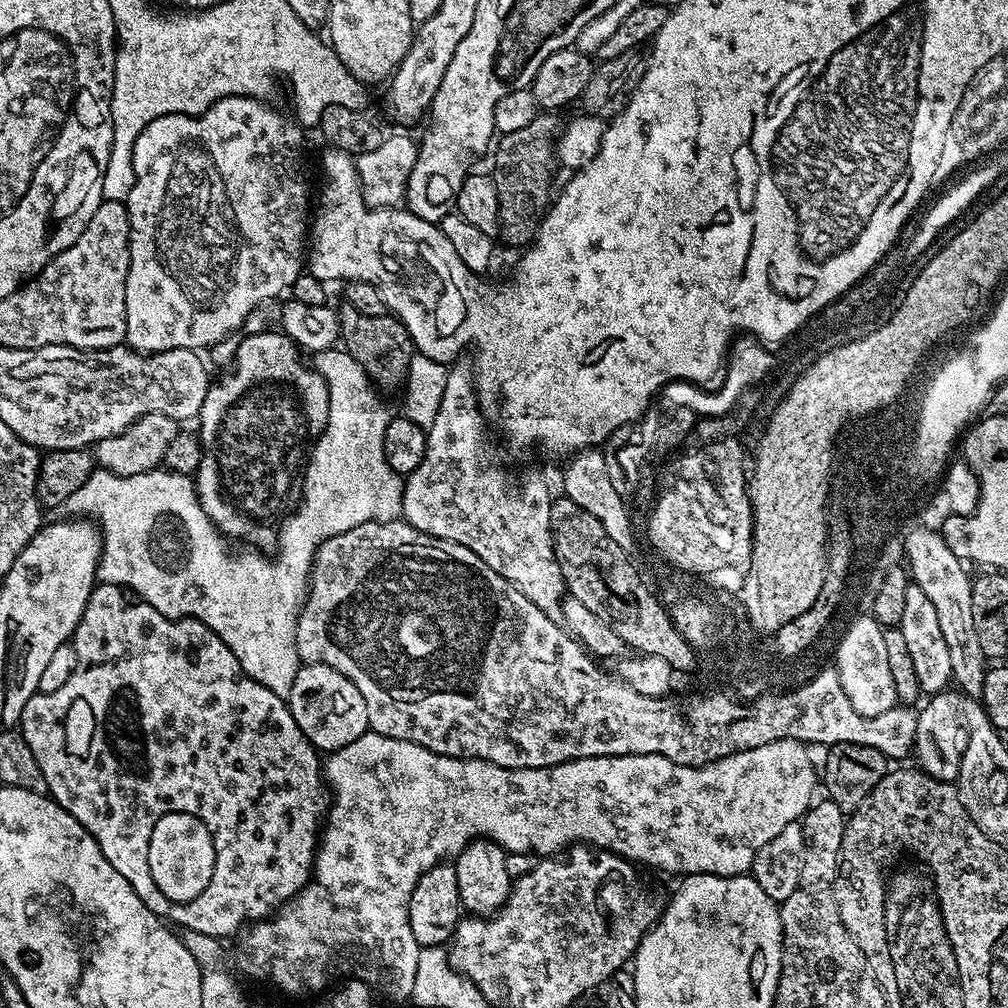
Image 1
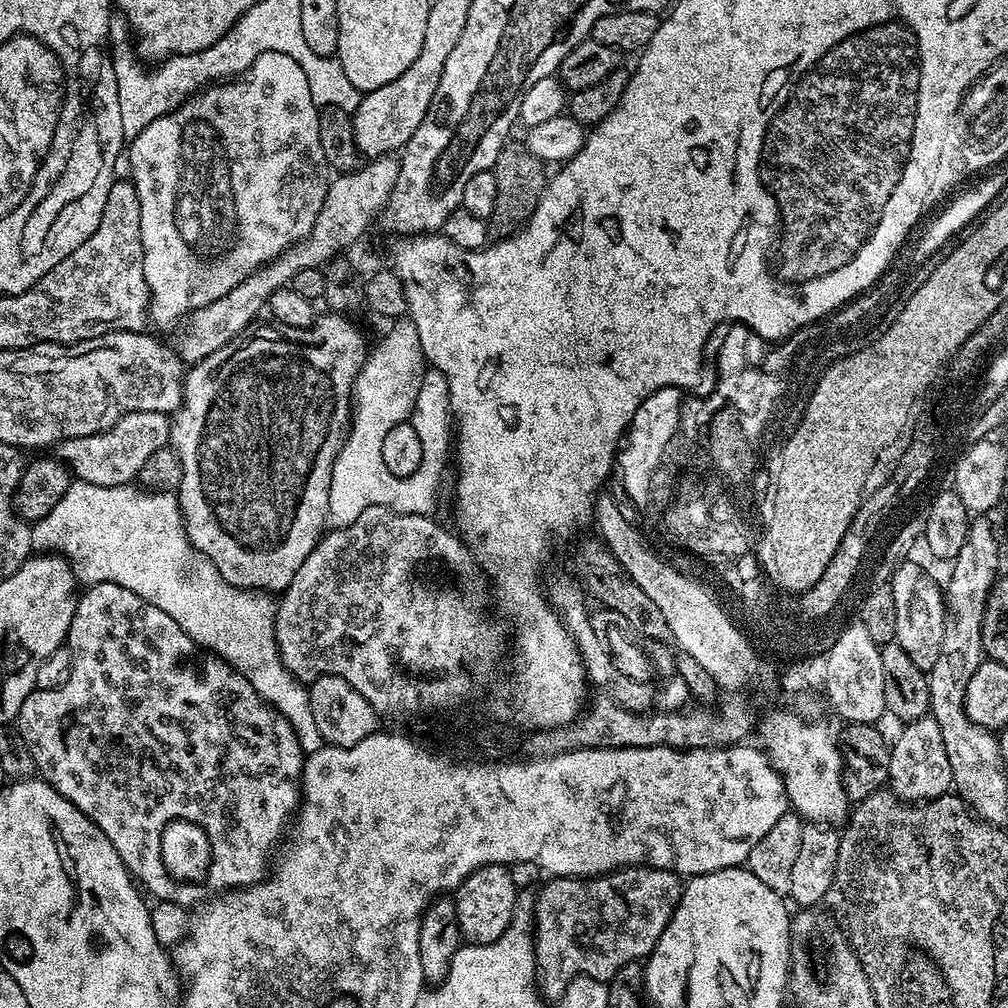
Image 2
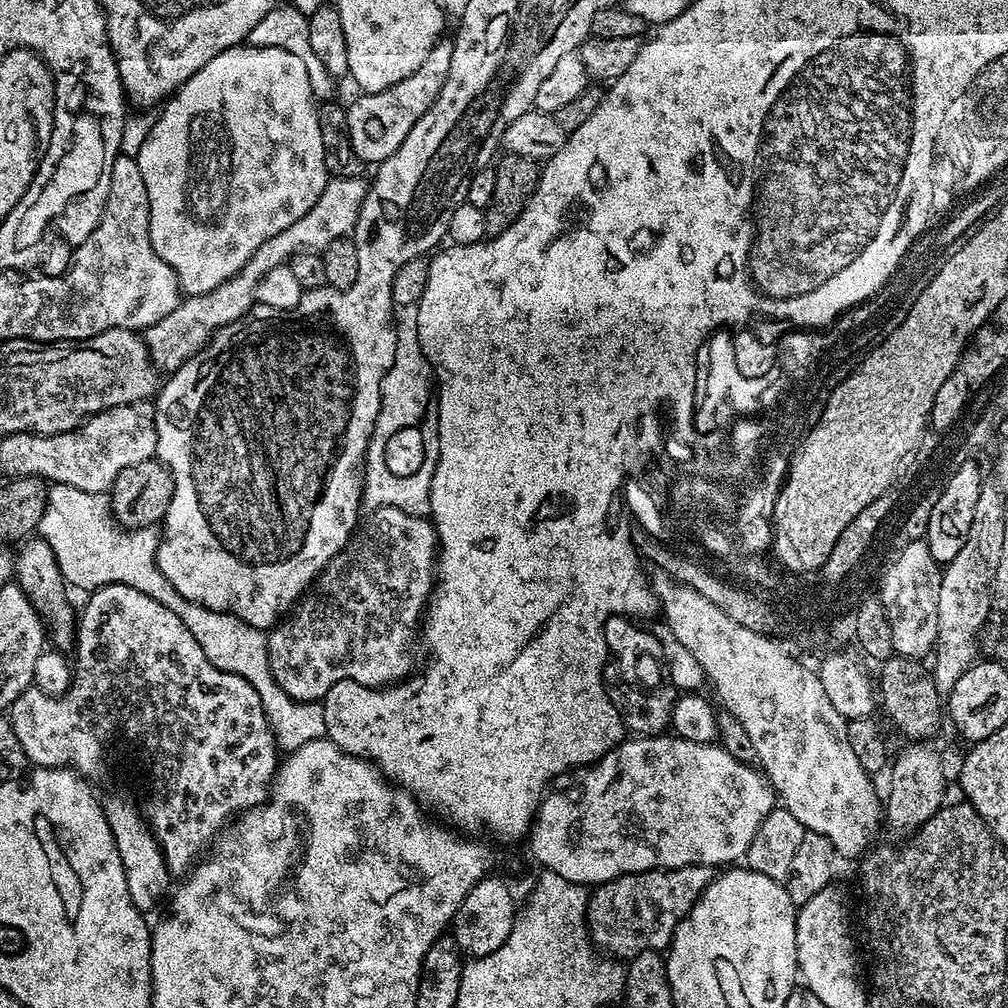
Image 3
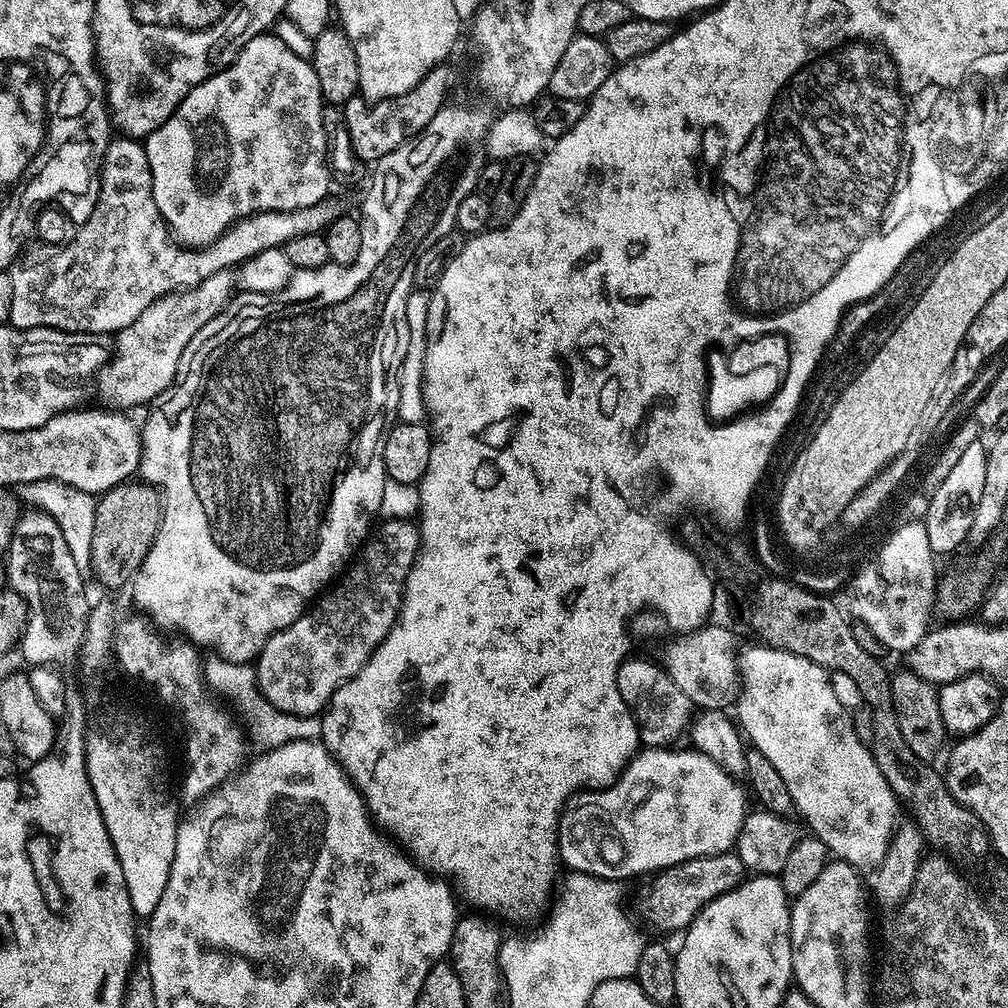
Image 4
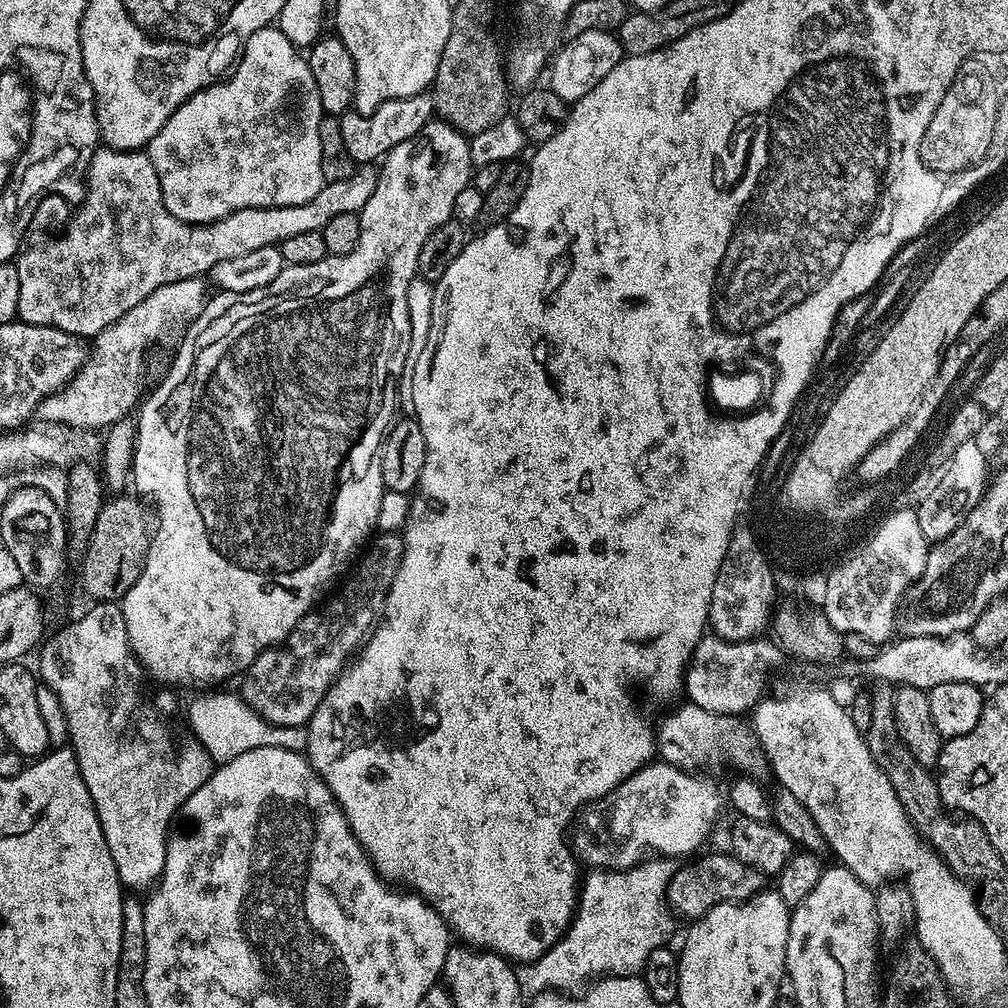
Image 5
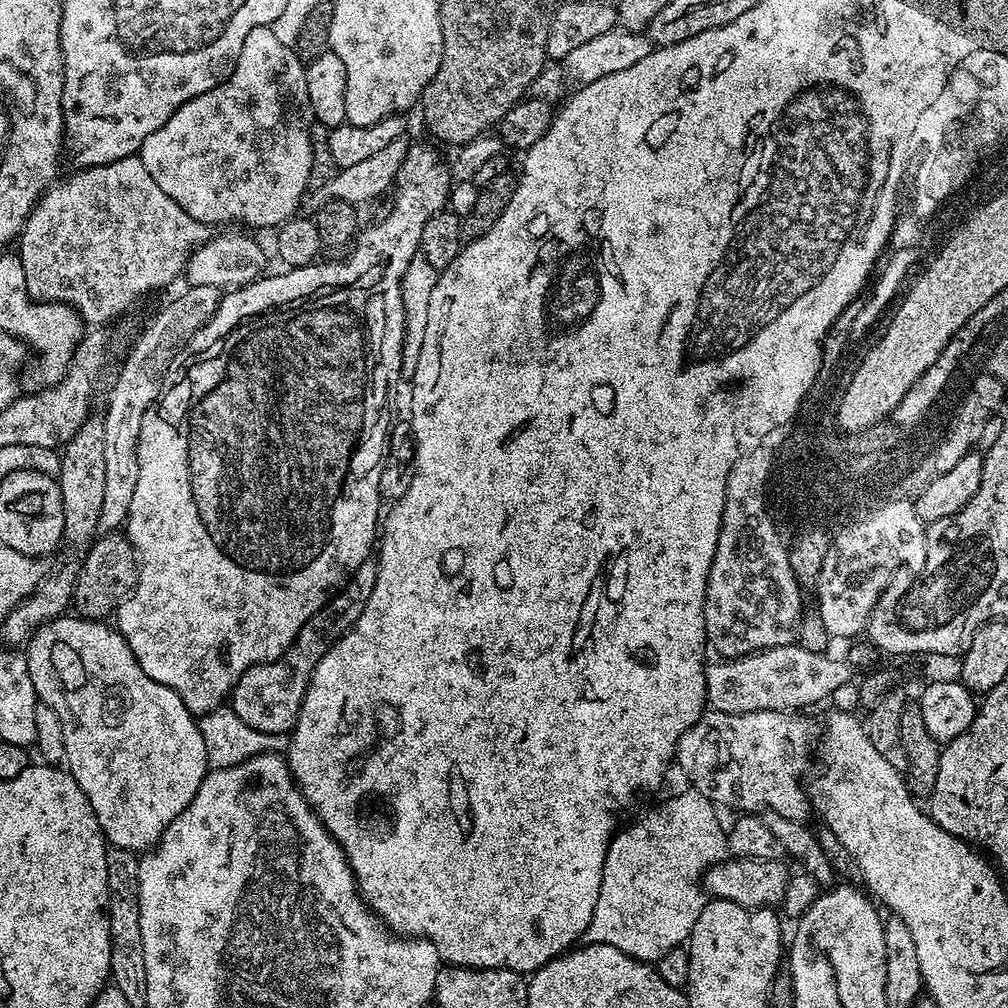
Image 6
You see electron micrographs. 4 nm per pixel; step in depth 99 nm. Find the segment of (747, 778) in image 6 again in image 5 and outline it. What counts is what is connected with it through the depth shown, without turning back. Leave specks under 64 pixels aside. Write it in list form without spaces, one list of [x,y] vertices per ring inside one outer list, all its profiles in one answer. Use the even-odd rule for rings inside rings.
[[[684,702],[681,708],[676,708],[664,721],[660,728],[655,729],[654,743],[659,759],[665,764],[672,764],[676,768],[685,770],[700,770],[703,764],[708,764],[711,760],[724,759],[737,768],[737,773],[745,777],[760,778],[763,772],[769,771],[770,765],[768,757],[764,755],[764,748],[760,745],[759,738],[756,737],[756,731],[752,729],[751,723],[739,715],[715,716],[707,710],[691,702]]]

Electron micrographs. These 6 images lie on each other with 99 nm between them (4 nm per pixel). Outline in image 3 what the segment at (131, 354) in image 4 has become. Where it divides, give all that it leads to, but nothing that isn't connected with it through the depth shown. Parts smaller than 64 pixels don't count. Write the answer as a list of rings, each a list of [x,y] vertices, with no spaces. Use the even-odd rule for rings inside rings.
[[[338,176],[329,179],[318,202],[294,226],[286,226],[282,234],[274,234],[274,238],[266,238],[262,246],[247,260],[232,277],[222,282],[214,290],[206,294],[188,296],[181,299],[180,305],[166,318],[154,322],[149,328],[143,329],[142,339],[148,348],[148,356],[161,373],[177,372],[195,352],[200,351],[220,328],[230,326],[248,313],[256,300],[258,282],[270,270],[280,264],[291,261],[299,252],[320,252],[328,248],[330,242],[356,232],[356,223],[360,217],[360,208],[364,205],[366,184],[363,179],[355,176]]]

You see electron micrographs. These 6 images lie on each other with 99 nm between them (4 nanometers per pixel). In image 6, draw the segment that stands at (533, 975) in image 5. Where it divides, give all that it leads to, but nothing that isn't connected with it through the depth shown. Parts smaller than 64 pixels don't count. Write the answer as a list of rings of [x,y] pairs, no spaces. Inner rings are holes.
[[[687,791],[678,793],[664,808],[642,817],[629,828],[621,827],[613,835],[602,870],[598,906],[594,906],[594,918],[590,918],[590,926],[584,931],[584,944],[609,944],[636,960],[655,962],[662,958],[662,954],[681,947],[687,941],[706,903],[702,891],[704,873],[729,855],[728,833],[716,817],[717,805],[702,793]]]

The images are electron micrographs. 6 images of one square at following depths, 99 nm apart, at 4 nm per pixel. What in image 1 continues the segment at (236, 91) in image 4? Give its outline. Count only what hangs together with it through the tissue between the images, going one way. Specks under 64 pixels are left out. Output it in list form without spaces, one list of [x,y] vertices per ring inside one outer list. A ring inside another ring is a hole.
[[[227,96],[208,107],[201,116],[170,114],[154,118],[138,134],[132,147],[134,186],[128,199],[130,218],[130,270],[126,274],[126,337],[127,347],[133,352],[151,354],[179,348],[205,350],[211,344],[220,344],[231,332],[244,324],[244,319],[259,304],[272,300],[291,289],[292,283],[302,275],[306,264],[306,237],[310,232],[310,208],[308,212],[308,172],[304,169],[305,129],[295,119],[283,116],[260,98]]]

